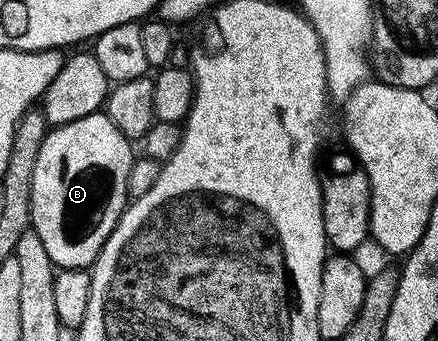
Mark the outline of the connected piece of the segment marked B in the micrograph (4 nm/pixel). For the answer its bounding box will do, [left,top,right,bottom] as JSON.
[31,112,135,270]

